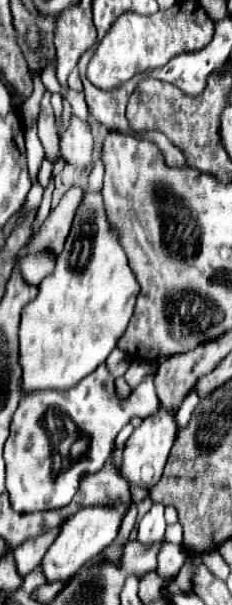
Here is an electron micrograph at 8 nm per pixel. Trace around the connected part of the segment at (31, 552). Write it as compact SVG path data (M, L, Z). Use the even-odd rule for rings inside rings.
M59 528L49 530L45 534L41 534L39 538L27 540L17 548L17 572L21 578L25 578L33 568L37 568L41 564L41 556L45 554L45 550L49 548L49 544L55 540Z

